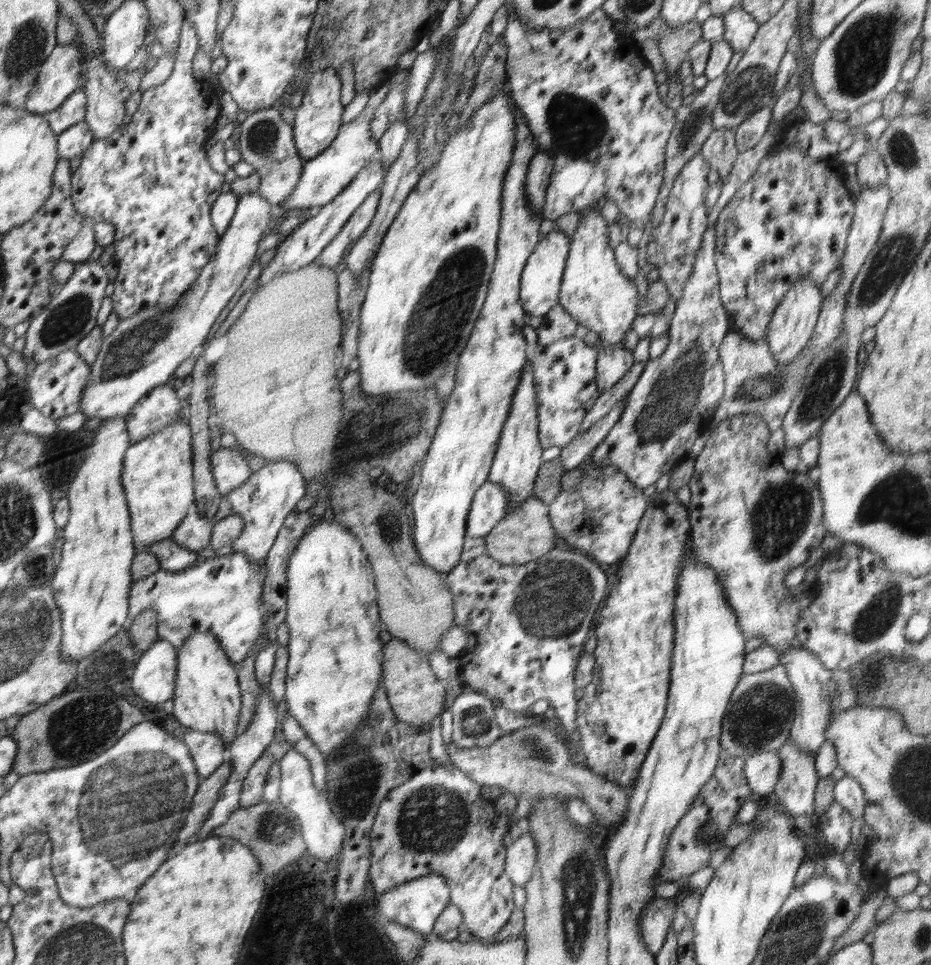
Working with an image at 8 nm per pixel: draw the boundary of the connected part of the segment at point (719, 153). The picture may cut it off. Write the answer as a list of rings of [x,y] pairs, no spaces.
[[[735,128],[714,129],[702,144],[700,153],[709,166],[720,173],[720,181],[725,182],[739,153],[735,144]]]

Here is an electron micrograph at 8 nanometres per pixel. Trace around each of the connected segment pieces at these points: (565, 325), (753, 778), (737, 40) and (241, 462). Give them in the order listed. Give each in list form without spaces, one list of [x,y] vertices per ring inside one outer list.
[[[556,304],[542,318],[540,327],[535,330],[538,335],[538,342],[542,346],[548,346],[548,344],[574,335],[577,326],[576,319],[569,316],[562,305]]]
[[[756,751],[744,759],[744,776],[755,797],[772,798],[782,764],[780,756],[773,751]]]
[[[741,6],[721,16],[724,20],[723,41],[728,42],[734,51],[746,51],[752,43],[759,24]]]
[[[220,447],[212,453],[211,467],[216,488],[222,496],[244,484],[253,474],[239,447]]]

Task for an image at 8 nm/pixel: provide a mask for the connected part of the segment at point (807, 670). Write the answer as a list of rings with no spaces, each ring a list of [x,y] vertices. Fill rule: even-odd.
[[[798,642],[793,648],[788,648],[779,654],[779,664],[786,668],[786,676],[797,698],[795,718],[788,739],[795,743],[798,749],[815,755],[826,740],[824,731],[832,721],[832,713],[840,713],[856,704],[856,689],[854,681],[850,679],[852,675],[847,670],[837,673],[824,667],[818,656],[800,646]]]

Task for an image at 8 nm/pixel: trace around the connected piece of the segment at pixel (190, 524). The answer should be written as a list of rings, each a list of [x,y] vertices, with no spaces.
[[[192,505],[171,538],[183,548],[199,552],[210,546],[214,526],[215,522],[200,517],[196,506]]]

